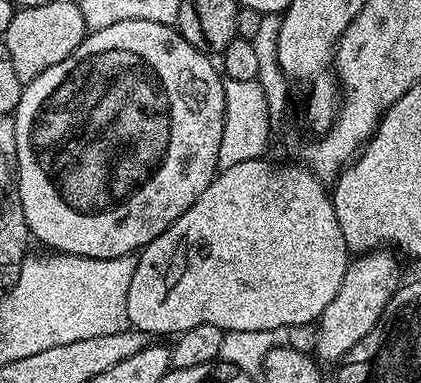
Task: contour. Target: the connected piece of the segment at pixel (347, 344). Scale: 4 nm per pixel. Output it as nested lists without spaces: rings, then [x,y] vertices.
[[[381,248],[370,250],[367,254],[353,257],[346,268],[346,276],[330,304],[322,311],[315,323],[318,344],[314,351],[315,357],[321,363],[339,363],[378,324],[386,304],[394,297],[402,285],[400,279],[400,262],[391,249]]]

